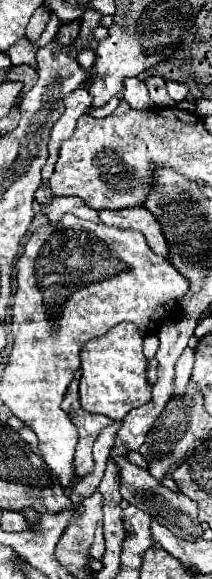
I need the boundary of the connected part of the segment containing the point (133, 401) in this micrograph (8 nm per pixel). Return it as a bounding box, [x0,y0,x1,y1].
[81,323,151,419]

